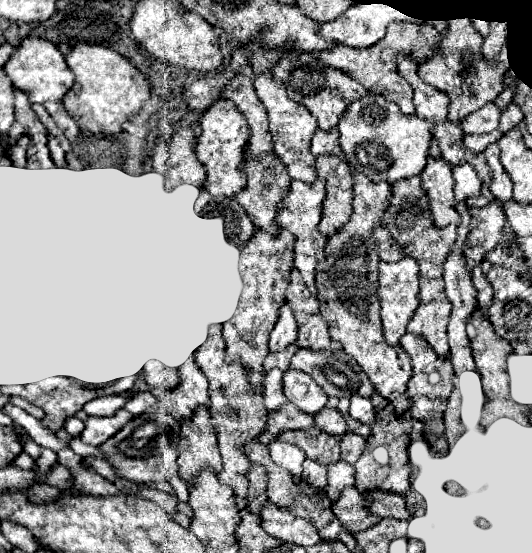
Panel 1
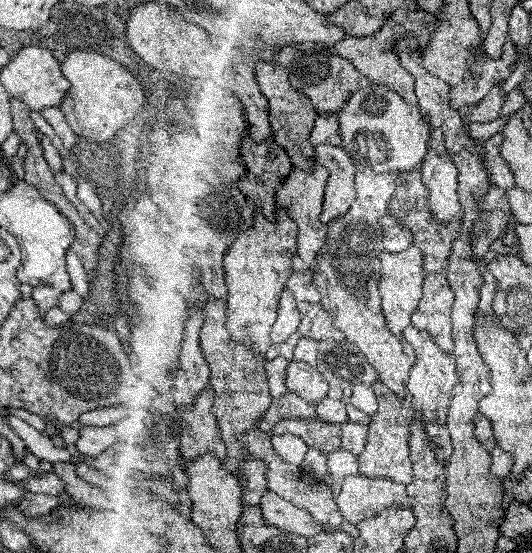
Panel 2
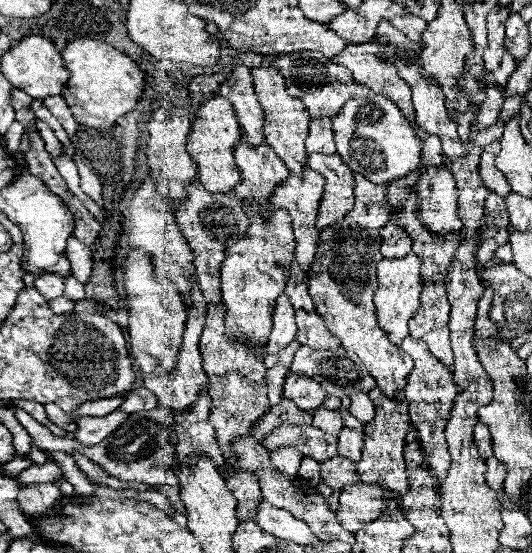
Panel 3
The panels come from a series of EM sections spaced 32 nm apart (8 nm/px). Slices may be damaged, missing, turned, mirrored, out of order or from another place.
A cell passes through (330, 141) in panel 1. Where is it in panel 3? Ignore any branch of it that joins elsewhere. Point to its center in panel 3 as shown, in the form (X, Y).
(322, 140)

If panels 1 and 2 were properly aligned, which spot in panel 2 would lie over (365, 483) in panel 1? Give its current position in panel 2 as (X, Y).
(368, 474)

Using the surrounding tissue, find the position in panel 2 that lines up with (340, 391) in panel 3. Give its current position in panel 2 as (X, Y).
(343, 382)

